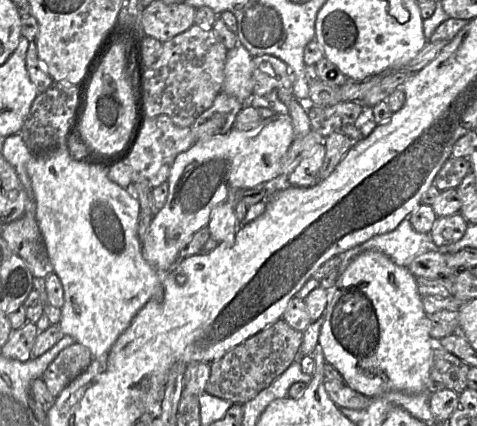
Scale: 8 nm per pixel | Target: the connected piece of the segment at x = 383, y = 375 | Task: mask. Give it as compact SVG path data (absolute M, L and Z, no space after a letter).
M381 251L362 252L339 276L318 343L326 361L340 372L345 384L366 397L428 389L436 339L430 335L417 278Z

